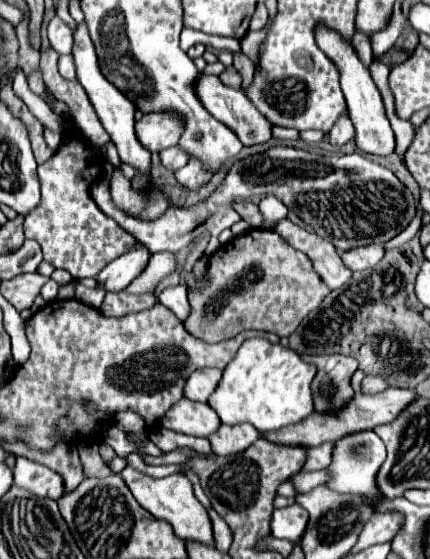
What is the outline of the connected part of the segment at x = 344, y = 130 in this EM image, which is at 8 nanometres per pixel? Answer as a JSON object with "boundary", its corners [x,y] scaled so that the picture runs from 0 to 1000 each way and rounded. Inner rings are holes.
{"boundary":[[[805,202],[805,206],[791,209],[791,213],[781,216],[781,224],[772,227],[772,234],[767,234],[767,256],[772,256],[772,259],[805,259],[819,245],[823,245],[823,224],[819,224],[809,202]]]}

